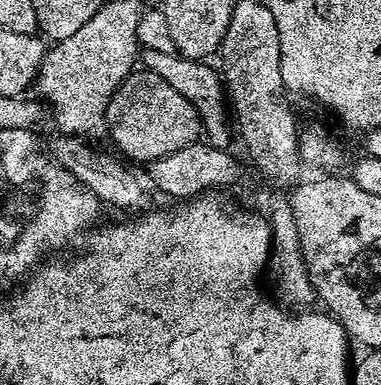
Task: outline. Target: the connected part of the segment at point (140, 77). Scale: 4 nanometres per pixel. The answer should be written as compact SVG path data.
M133 71L110 99L106 133L112 136L113 143L129 162L147 163L166 155L174 155L174 151L182 151L182 147L187 145L197 144L202 126L200 115L190 100L170 87L170 83L166 83L161 75L149 71Z

